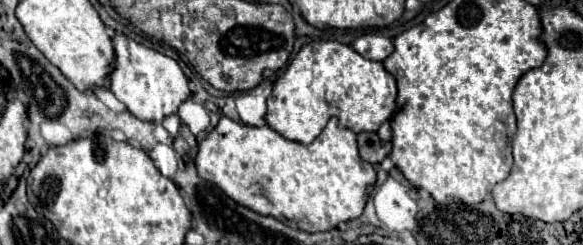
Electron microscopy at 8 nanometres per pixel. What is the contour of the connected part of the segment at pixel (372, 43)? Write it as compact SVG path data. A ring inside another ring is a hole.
M367 33L367 35L361 35L359 39L355 39L353 49L355 49L359 55L363 55L365 59L383 61L385 57L391 55L393 43L391 43L389 37L375 35L375 33Z

